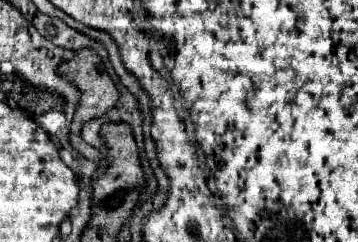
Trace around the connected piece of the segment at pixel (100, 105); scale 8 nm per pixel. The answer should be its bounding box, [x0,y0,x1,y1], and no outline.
[60,48,120,162]

